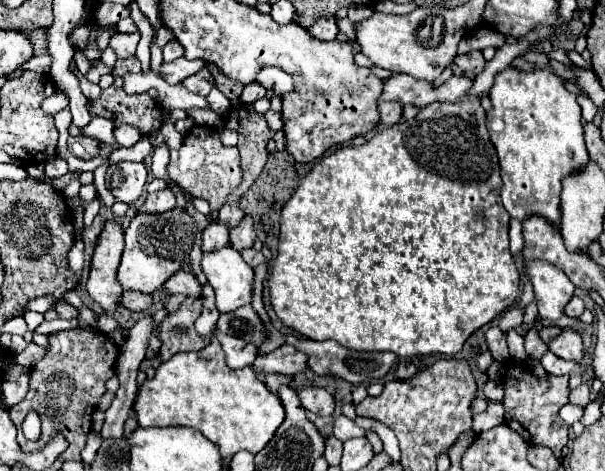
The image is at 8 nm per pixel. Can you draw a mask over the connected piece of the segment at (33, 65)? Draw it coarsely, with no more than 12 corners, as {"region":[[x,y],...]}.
{"region":[[47,54],[33,56],[21,64],[23,70],[49,72]]}

